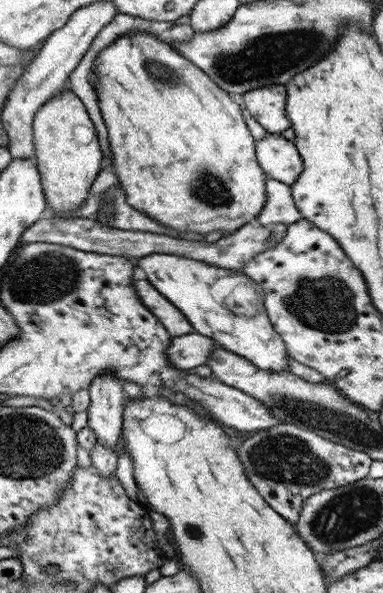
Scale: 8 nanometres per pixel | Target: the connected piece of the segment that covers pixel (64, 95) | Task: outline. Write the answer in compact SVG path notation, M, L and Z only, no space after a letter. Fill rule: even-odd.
M66 86L37 109L31 127L34 159L45 195L46 216L73 218L71 213L87 199L89 187L103 166L93 124L80 99Z

